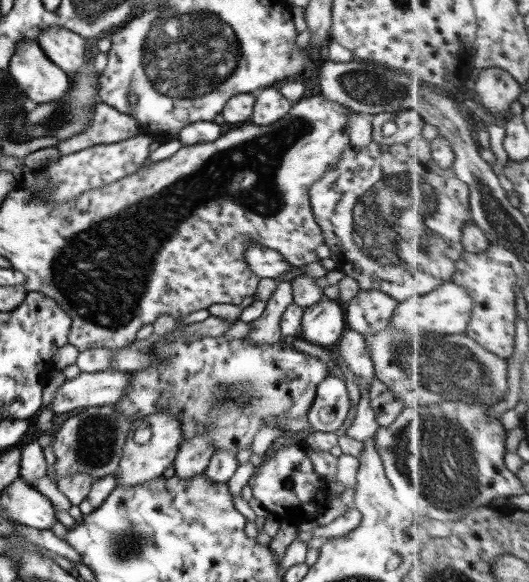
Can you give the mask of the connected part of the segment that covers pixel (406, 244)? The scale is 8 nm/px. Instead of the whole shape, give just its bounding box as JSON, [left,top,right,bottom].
[309,132,473,302]

